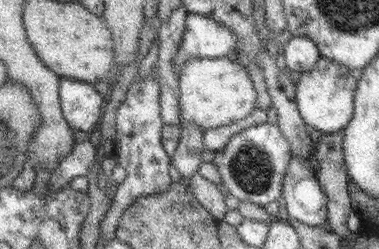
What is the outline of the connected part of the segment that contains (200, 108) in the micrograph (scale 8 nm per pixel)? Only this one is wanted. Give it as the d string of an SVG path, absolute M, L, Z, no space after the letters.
M226 57L190 58L180 71L179 83L183 126L193 124L203 128L204 131L225 127L246 119L258 109L258 93L250 81L247 70L240 63Z

